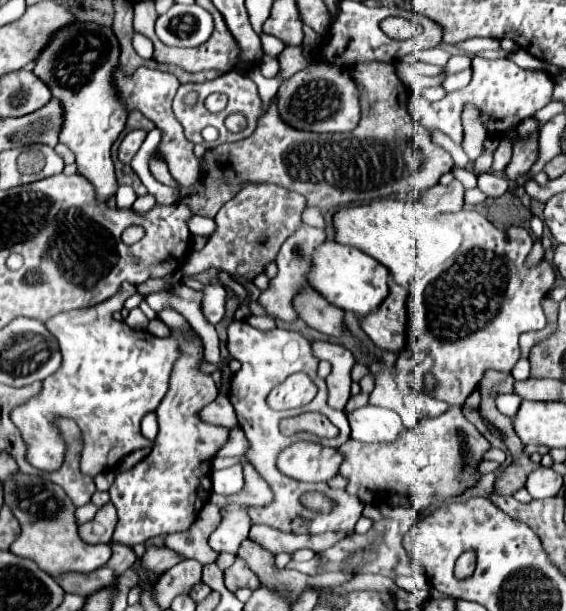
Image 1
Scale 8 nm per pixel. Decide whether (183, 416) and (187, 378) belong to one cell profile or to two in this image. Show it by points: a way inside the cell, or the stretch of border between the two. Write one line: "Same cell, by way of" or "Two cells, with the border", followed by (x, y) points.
Same cell, by way of (185, 397)

